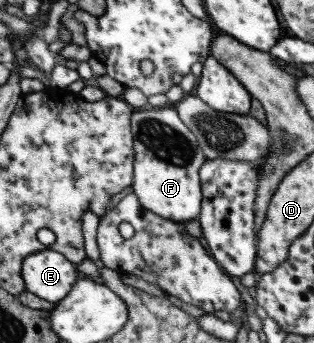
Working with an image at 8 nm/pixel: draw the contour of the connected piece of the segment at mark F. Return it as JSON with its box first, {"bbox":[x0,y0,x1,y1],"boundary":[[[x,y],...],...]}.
{"bbox":[130,106,206,223],"boundary":[[[173,106],[134,109],[130,132],[134,153],[131,188],[138,203],[168,221],[187,223],[197,217],[201,205],[199,167],[206,159]]]}

